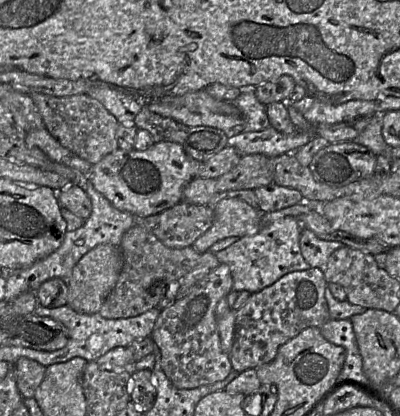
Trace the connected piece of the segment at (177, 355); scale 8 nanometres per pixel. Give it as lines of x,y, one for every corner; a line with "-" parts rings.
220,263
187,289
183,296
160,311
151,337
161,355
162,370
176,388
194,389
212,384
224,380
231,372
229,356
221,348
215,309
232,286
229,266

